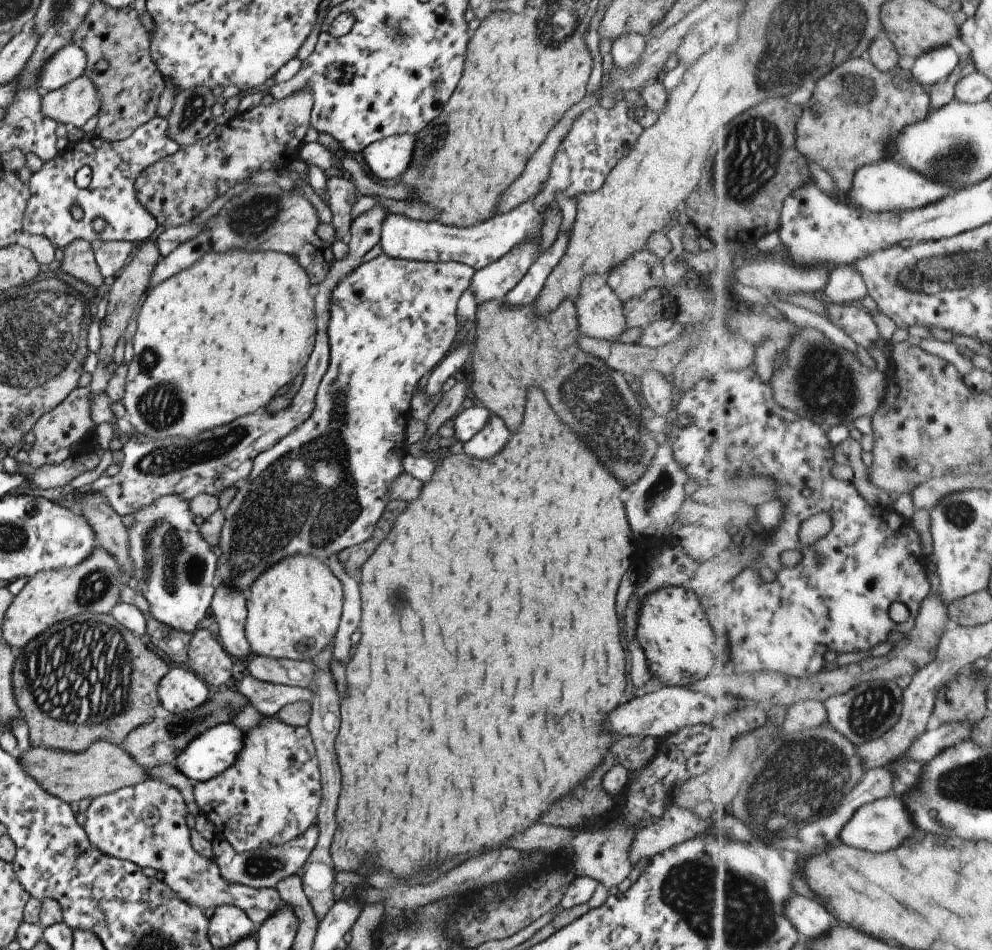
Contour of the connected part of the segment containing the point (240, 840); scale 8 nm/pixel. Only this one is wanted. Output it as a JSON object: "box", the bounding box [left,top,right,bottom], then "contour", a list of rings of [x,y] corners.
{"box":[193,716,321,853],"contour":[[[277,716],[262,717],[261,721],[254,727],[244,732],[242,748],[238,756],[234,759],[233,765],[224,770],[222,774],[216,775],[210,780],[193,782],[193,794],[199,810],[207,816],[214,826],[222,826],[224,840],[228,840],[232,848],[239,853],[246,853],[258,848],[282,845],[285,842],[296,838],[296,835],[302,834],[312,823],[316,822],[317,814],[321,805],[321,772],[317,759],[316,749],[307,727],[295,727],[278,720]]]}

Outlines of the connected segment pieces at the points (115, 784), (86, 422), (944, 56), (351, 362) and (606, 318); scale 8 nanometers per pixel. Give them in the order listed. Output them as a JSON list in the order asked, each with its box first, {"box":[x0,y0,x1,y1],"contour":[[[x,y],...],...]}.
[{"box":[18,741,148,806],"contour":[[[96,741],[79,753],[31,746],[18,760],[24,772],[48,794],[72,806],[83,798],[93,799],[148,779],[146,768],[140,766],[121,745],[114,745],[110,741]]]},{"box":[28,386,97,472],"contour":[[[78,386],[56,408],[44,413],[38,419],[32,430],[36,439],[29,452],[28,470],[30,472],[44,465],[60,464],[82,450],[81,445],[86,434],[96,433],[97,428],[90,415],[90,405],[91,390],[88,387]]]},{"box":[912,44,960,92],"contour":[[[952,44],[940,47],[938,49],[931,50],[930,53],[926,53],[924,56],[916,60],[916,64],[912,69],[915,77],[927,88],[928,92],[931,92],[931,88],[938,84],[941,80],[946,80],[953,72],[960,66],[960,55]]]},{"box":[215,253,476,592],"contour":[[[382,253],[368,262],[360,263],[356,270],[353,270],[344,280],[339,282],[339,285],[332,291],[331,320],[327,330],[331,350],[329,367],[318,387],[314,410],[308,420],[300,423],[300,426],[289,432],[274,446],[261,452],[253,462],[253,469],[250,471],[248,480],[238,484],[236,495],[224,512],[225,521],[219,542],[223,555],[217,559],[215,583],[232,585],[237,589],[248,592],[252,583],[267,568],[279,563],[283,558],[297,554],[307,554],[318,557],[328,565],[328,558],[332,552],[354,548],[372,536],[377,522],[383,516],[384,509],[390,502],[387,495],[388,487],[400,473],[404,472],[402,459],[408,452],[408,446],[404,441],[404,430],[410,418],[412,397],[417,392],[417,388],[423,385],[423,381],[431,370],[440,364],[440,361],[450,352],[452,345],[456,344],[455,336],[459,329],[459,322],[456,319],[456,304],[458,304],[462,292],[470,286],[473,274],[476,271],[475,268],[456,261],[447,263],[409,261]]]},{"box":[574,274,627,341],"contour":[[[591,274],[583,278],[574,304],[580,333],[605,341],[617,341],[616,338],[627,329],[623,302],[602,275]]]}]

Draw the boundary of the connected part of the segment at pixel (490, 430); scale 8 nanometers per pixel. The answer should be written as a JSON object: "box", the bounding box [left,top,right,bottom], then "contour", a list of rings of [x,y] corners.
{"box":[462,414,510,458],"contour":[[[492,414],[492,418],[488,418],[486,426],[482,428],[482,432],[466,441],[462,450],[474,458],[488,458],[488,456],[494,456],[498,450],[502,450],[508,438],[510,438],[510,432],[506,424]]]}

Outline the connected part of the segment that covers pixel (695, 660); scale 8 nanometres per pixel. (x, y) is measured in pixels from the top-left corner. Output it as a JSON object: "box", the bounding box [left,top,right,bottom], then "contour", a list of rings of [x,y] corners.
{"box":[636,585,732,686],"contour":[[[664,585],[654,593],[648,593],[643,598],[640,616],[638,616],[638,630],[636,638],[646,652],[649,669],[654,677],[658,677],[667,686],[690,686],[697,680],[713,674],[716,671],[732,669],[730,638],[727,632],[718,634],[712,630],[707,620],[705,610],[697,594],[686,585]]]}

